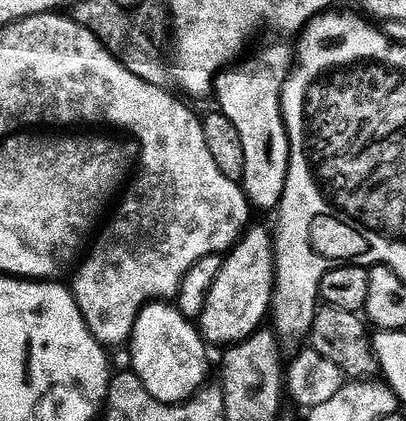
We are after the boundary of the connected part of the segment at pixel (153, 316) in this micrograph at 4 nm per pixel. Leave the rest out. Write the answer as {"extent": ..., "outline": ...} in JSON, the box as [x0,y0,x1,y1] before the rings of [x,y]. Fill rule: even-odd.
{"extent":[128,301,210,404],"outline":[[[152,301],[144,305],[135,320],[135,328],[132,331],[132,338],[128,343],[128,350],[132,358],[131,371],[139,378],[147,392],[163,404],[181,404],[191,401],[195,393],[207,383],[207,376],[210,372],[208,360],[208,346],[202,336],[196,333],[195,325],[191,319],[186,318],[177,305],[167,301]]]}

